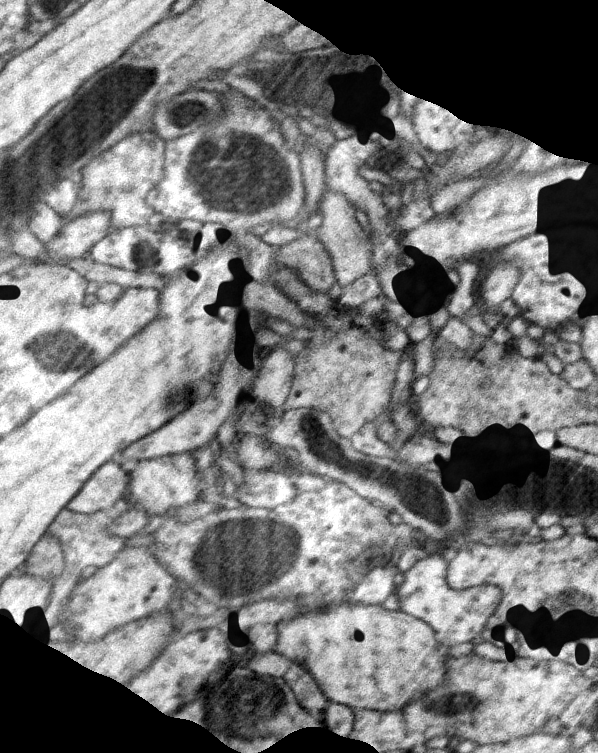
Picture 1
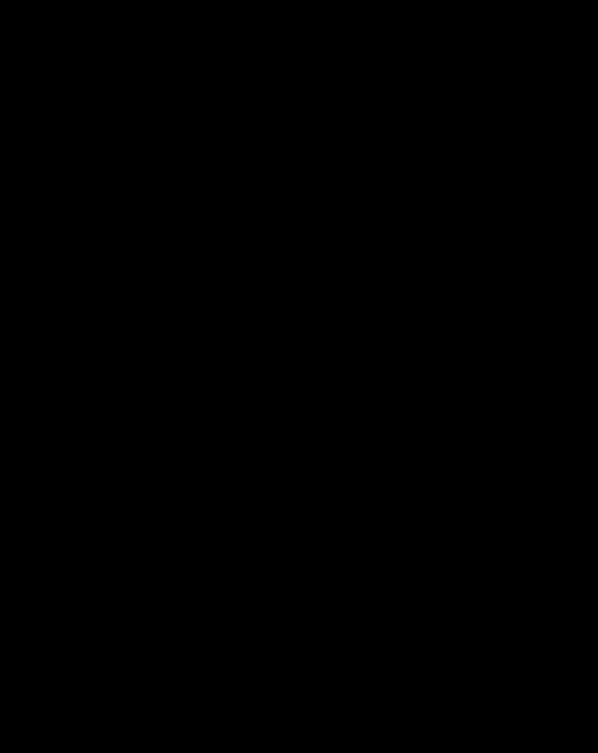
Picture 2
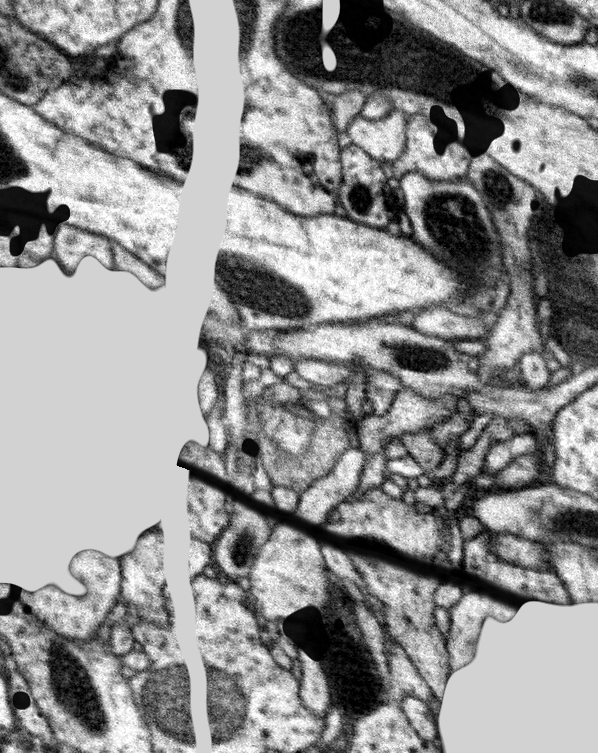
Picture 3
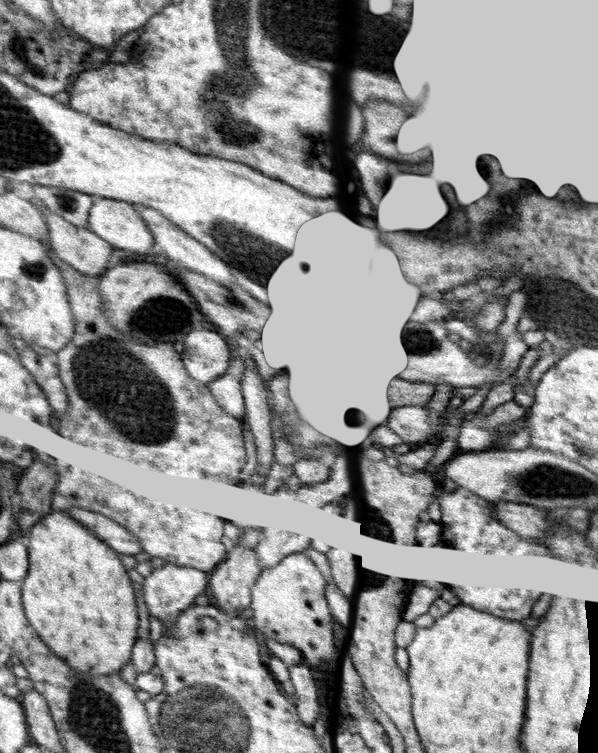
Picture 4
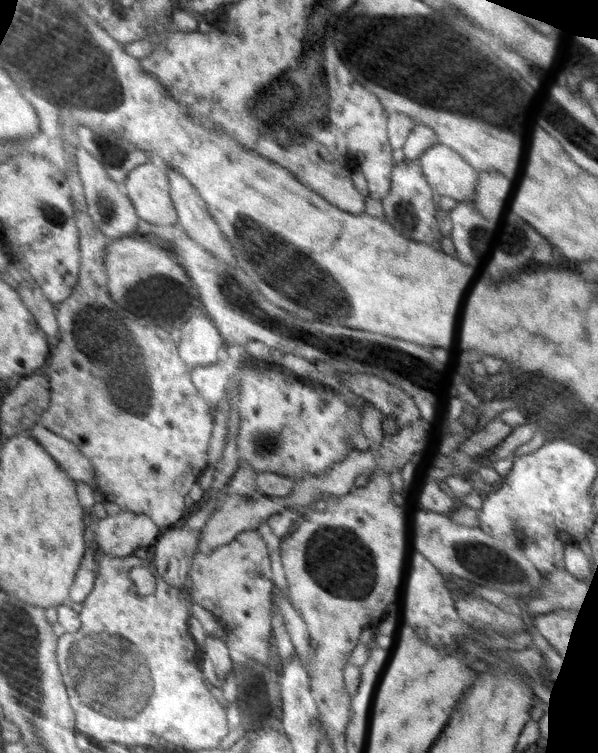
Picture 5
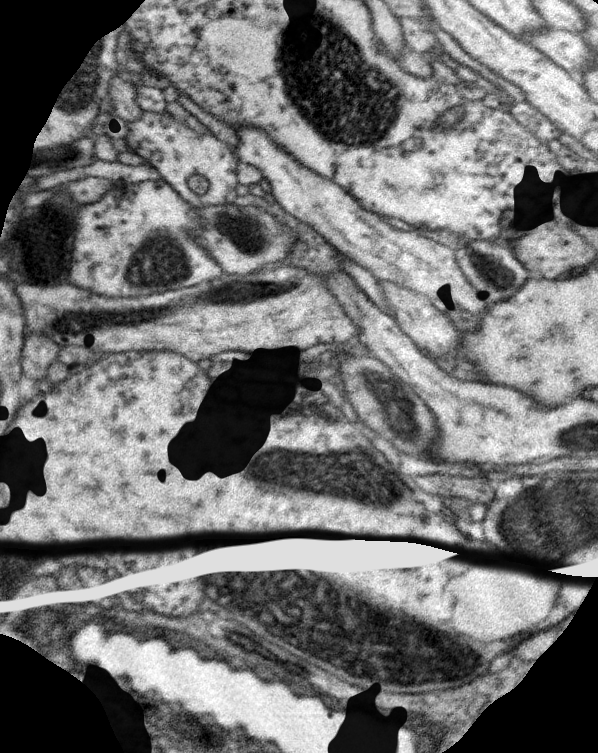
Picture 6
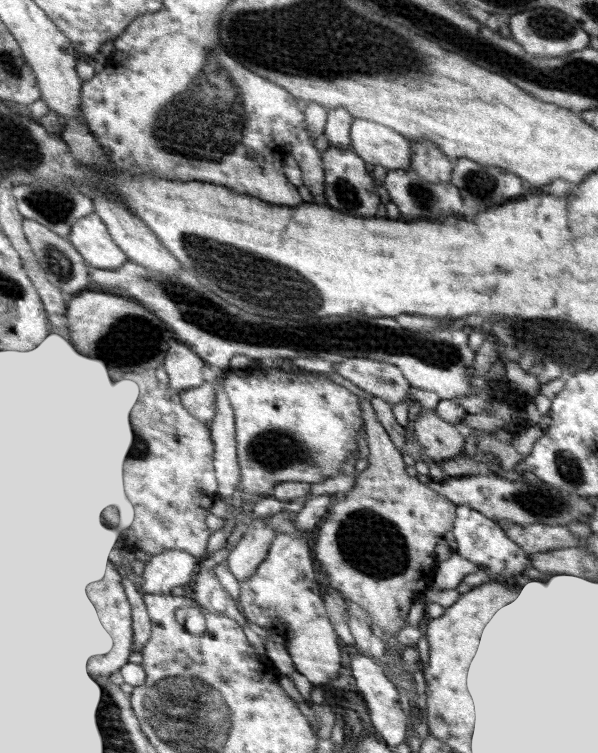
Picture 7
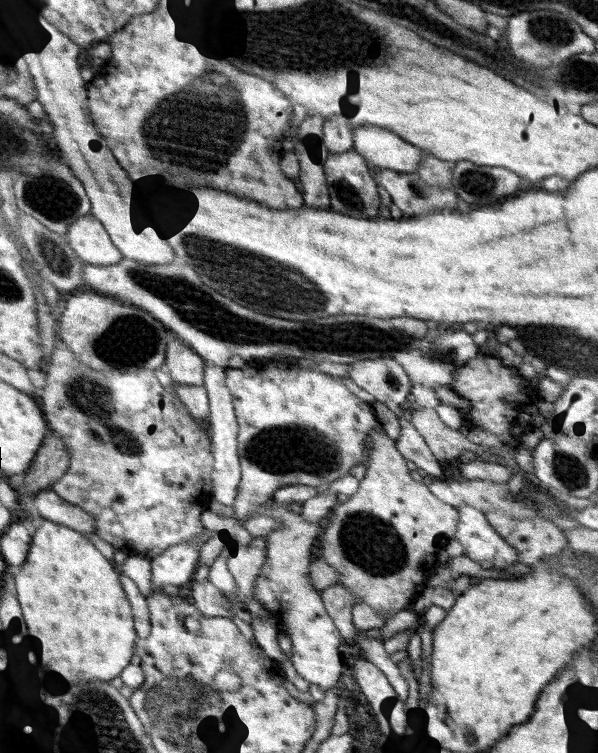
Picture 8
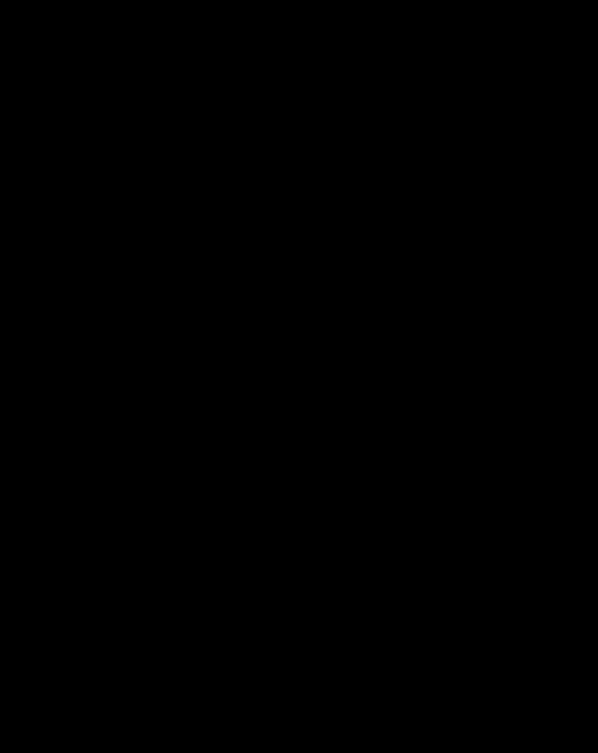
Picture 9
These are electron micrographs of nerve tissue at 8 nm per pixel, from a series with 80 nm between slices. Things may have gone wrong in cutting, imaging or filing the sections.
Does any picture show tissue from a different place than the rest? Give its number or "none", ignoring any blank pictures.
6

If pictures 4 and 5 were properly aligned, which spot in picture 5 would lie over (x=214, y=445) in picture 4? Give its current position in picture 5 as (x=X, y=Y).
(x=187, y=432)

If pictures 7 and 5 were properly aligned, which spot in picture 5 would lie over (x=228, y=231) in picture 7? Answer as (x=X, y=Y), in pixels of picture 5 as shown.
(x=282, y=220)

